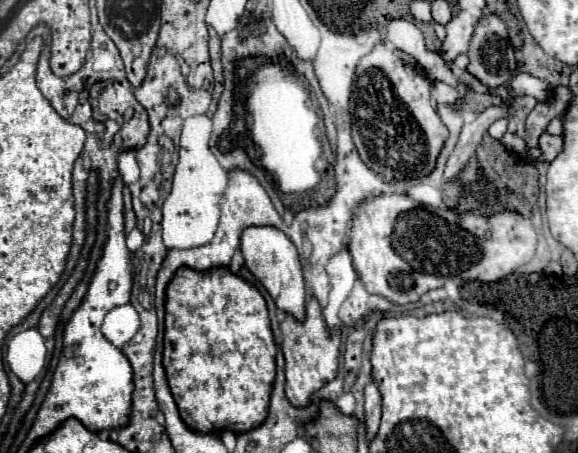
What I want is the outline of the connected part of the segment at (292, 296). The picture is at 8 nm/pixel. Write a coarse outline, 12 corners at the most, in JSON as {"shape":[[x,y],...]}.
{"shape":[[248,227],[240,251],[276,307],[306,319],[294,243],[276,227]]}

